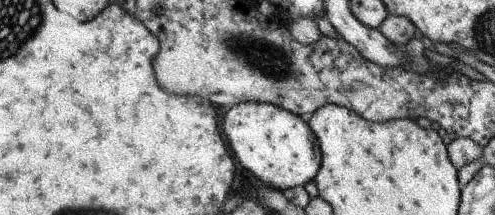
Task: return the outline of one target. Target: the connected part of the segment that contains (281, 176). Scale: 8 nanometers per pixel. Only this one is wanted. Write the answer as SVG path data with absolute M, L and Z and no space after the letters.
M247 101L228 108L221 126L237 162L264 185L280 191L303 187L319 172L320 144L306 118L271 103Z

